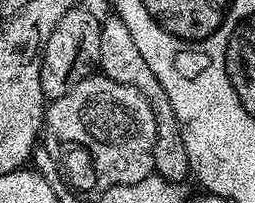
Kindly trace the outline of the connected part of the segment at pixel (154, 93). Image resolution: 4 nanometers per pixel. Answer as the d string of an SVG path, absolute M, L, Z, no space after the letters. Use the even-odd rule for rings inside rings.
M109 16L101 21L100 35L102 36L102 44L98 44L99 73L106 75L110 80L118 80L118 84L130 84L138 87L142 92L142 96L150 104L150 112L154 114L154 128L156 129L156 135L154 136L155 173L159 174L167 182L183 183L183 178L187 179L190 174L190 160L186 156L186 144L182 144L182 132L178 120L174 116L174 108L170 108L170 100L166 96L166 92L162 92L162 84L158 84L158 76L154 76L154 72L150 72L150 64L146 64L146 60L142 60L142 52L138 52L137 46L134 45L134 39L130 37L126 24L122 24L120 18Z

